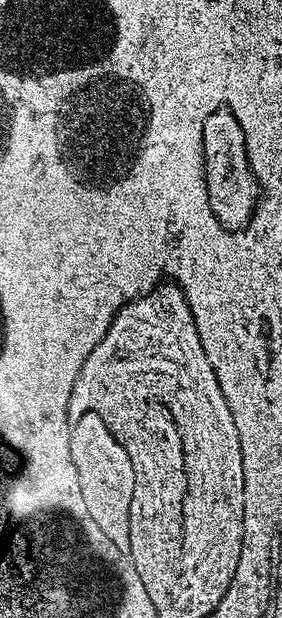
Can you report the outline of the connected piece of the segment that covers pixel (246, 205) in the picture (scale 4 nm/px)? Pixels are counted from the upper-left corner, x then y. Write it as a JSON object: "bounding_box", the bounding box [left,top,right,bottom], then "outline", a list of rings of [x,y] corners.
{"bounding_box":[202,106,262,230],"outline":[[[217,106],[204,120],[202,151],[204,187],[210,202],[210,210],[216,217],[222,217],[225,228],[238,230],[247,224],[248,219],[256,211],[256,202],[262,193],[248,161],[242,126],[238,126],[238,118],[234,118],[234,114],[227,106]]]}

